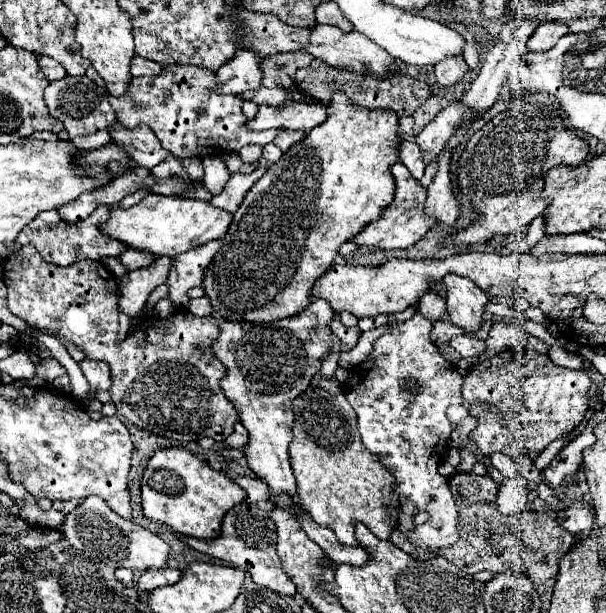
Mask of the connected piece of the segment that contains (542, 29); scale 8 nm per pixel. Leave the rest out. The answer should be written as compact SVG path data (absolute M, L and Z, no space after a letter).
M545 22L541 24L535 34L529 38L529 50L549 50L557 44L557 40L561 36L569 34L569 30L565 28L565 24L557 24L557 22Z

